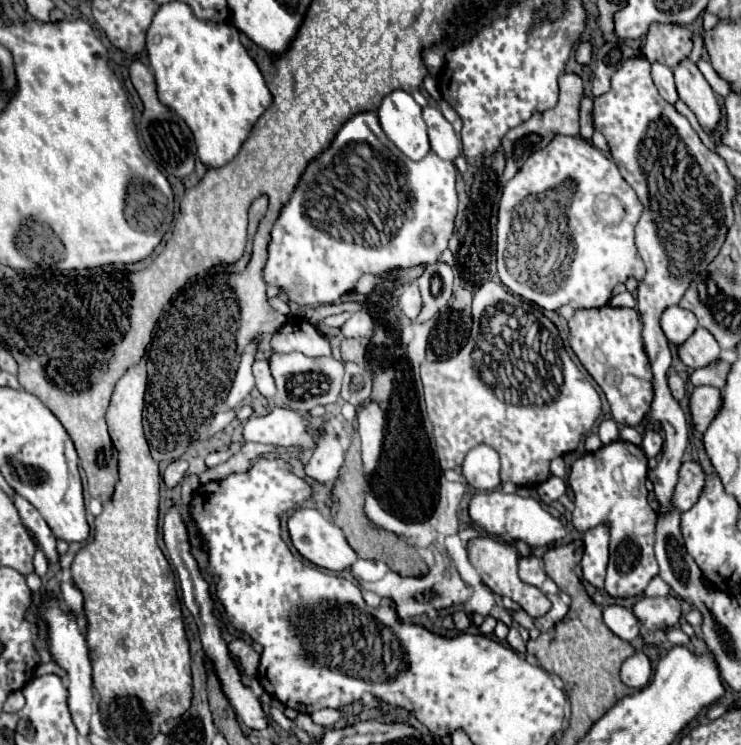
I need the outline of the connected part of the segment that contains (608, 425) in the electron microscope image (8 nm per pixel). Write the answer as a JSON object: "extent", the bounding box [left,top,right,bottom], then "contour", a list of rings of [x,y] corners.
{"extent":[599,420,619,444],"contour":[[[603,420],[601,426],[599,426],[599,438],[601,438],[601,442],[603,444],[611,444],[611,442],[617,440],[617,436],[619,436],[617,424],[613,420]]]}

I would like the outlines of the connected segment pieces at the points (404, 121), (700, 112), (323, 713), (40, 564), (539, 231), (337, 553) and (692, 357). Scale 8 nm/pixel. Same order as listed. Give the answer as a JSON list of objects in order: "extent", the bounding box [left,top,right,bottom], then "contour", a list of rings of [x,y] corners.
[{"extent":[377,90,431,160],"contour":[[[395,90],[383,98],[377,118],[387,138],[411,160],[421,160],[431,150],[421,106],[411,94]]]},{"extent":[673,58,721,132],"contour":[[[685,58],[673,68],[673,74],[675,74],[675,86],[679,98],[695,112],[703,130],[711,132],[719,122],[721,110],[715,92],[703,78],[701,70],[691,58]]]},{"extent":[310,710,343,728],"contour":[[[317,710],[317,712],[313,712],[310,716],[315,724],[331,728],[333,724],[337,724],[343,718],[343,712],[341,710]]]},{"extent":[27,530,49,576],"contour":[[[27,530],[27,534],[31,536],[31,540],[33,540],[33,542],[35,542],[35,546],[37,546],[37,552],[35,552],[35,560],[33,560],[33,564],[35,564],[35,572],[37,572],[39,576],[43,576],[43,574],[47,572],[47,566],[49,566],[49,562],[47,562],[47,556],[45,556],[45,552],[41,550],[41,546],[37,544],[37,540],[35,540],[33,532],[31,532],[31,530]]]},{"extent":[497,136,645,310],"contour":[[[555,136],[545,148],[535,152],[503,188],[497,214],[499,280],[513,294],[545,310],[557,310],[563,304],[571,304],[573,308],[605,306],[617,284],[625,284],[629,276],[637,280],[645,276],[645,266],[633,236],[641,210],[641,202],[613,160],[605,158],[599,148],[581,136]]]},{"extent":[287,508,357,572],"contour":[[[297,508],[287,520],[287,530],[289,530],[289,538],[291,538],[291,544],[295,546],[295,550],[319,568],[341,572],[341,570],[347,570],[357,560],[357,554],[347,544],[341,528],[337,528],[333,522],[325,520],[315,508]]]},{"extent":[677,328,719,368],"contour":[[[697,328],[683,344],[677,346],[677,354],[681,362],[689,368],[701,368],[717,360],[719,356],[719,344],[715,342],[713,334],[709,330]]]}]

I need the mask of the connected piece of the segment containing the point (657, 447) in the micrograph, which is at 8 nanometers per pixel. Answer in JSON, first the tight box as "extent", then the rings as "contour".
{"extent":[643,430,663,458],"contour":[[[647,430],[645,436],[643,436],[643,452],[647,458],[655,458],[659,452],[661,452],[663,439],[659,433],[653,432],[653,430]]]}

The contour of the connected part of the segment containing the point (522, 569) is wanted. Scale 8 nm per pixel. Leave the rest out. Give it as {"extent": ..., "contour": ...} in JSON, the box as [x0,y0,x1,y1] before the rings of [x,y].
{"extent":[519,556,547,586],"contour":[[[521,556],[519,558],[519,578],[527,584],[533,586],[541,586],[543,580],[547,578],[545,570],[543,570],[543,562],[537,556]]]}

